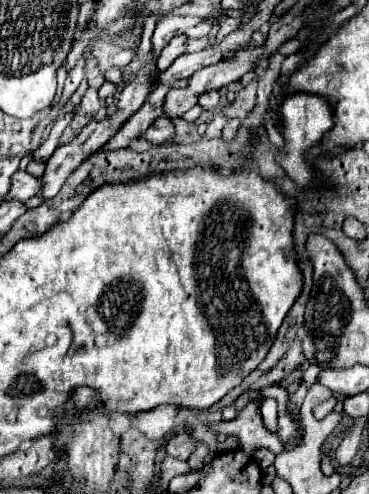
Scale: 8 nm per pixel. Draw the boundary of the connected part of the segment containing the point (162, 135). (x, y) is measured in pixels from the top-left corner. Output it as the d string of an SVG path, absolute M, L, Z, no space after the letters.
M160 116L150 130L146 130L144 138L152 144L152 146L164 146L164 144L172 144L174 142L174 124L170 118Z

